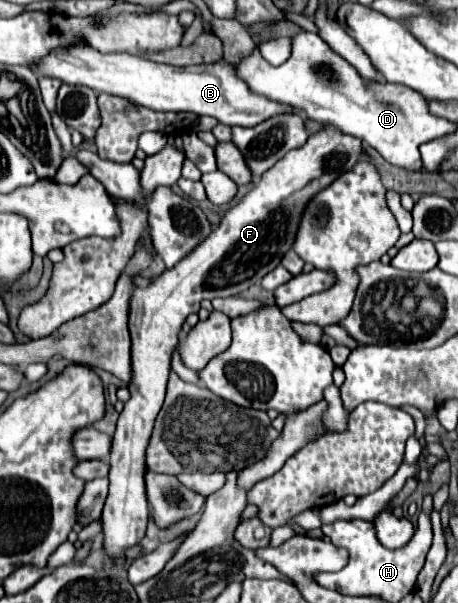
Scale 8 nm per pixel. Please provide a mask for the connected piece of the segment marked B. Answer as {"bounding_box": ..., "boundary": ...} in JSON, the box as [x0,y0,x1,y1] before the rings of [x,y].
{"bounding_box":[33,46,325,134],"boundary":[[[75,46],[69,50],[53,50],[43,62],[33,66],[37,74],[59,78],[65,84],[75,86],[87,86],[95,92],[105,92],[113,96],[127,98],[135,104],[147,106],[151,110],[163,110],[163,112],[193,112],[197,116],[213,116],[219,122],[227,126],[245,126],[253,128],[253,124],[261,124],[263,120],[279,114],[299,114],[305,120],[307,134],[315,134],[323,130],[325,124],[315,122],[305,116],[303,110],[291,106],[291,104],[279,104],[275,100],[269,100],[265,96],[259,96],[251,92],[245,80],[237,76],[237,70],[231,62],[219,60],[215,64],[195,64],[195,66],[169,66],[169,64],[157,64],[147,58],[131,56],[131,54],[101,54],[95,48],[89,46]]]}

